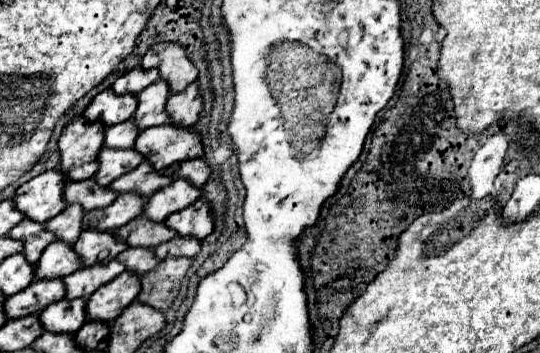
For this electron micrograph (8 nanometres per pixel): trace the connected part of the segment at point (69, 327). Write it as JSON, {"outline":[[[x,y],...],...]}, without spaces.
{"outline":[[[63,298],[63,300],[53,302],[51,306],[47,306],[39,314],[39,320],[43,322],[43,328],[47,332],[55,332],[55,334],[67,332],[67,334],[73,334],[87,320],[85,304],[87,304],[85,298],[79,298],[79,300]]]}

